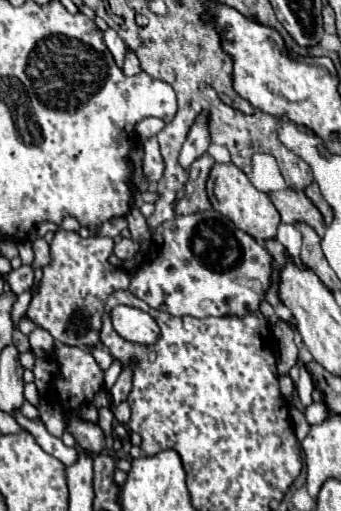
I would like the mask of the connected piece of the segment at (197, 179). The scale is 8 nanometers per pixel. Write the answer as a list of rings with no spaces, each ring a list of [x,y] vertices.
[[[204,154],[202,158],[198,158],[192,168],[190,168],[190,178],[184,186],[184,198],[176,204],[176,214],[184,216],[184,214],[196,214],[196,212],[204,212],[210,208],[210,200],[206,196],[206,176],[212,168],[214,160]]]

